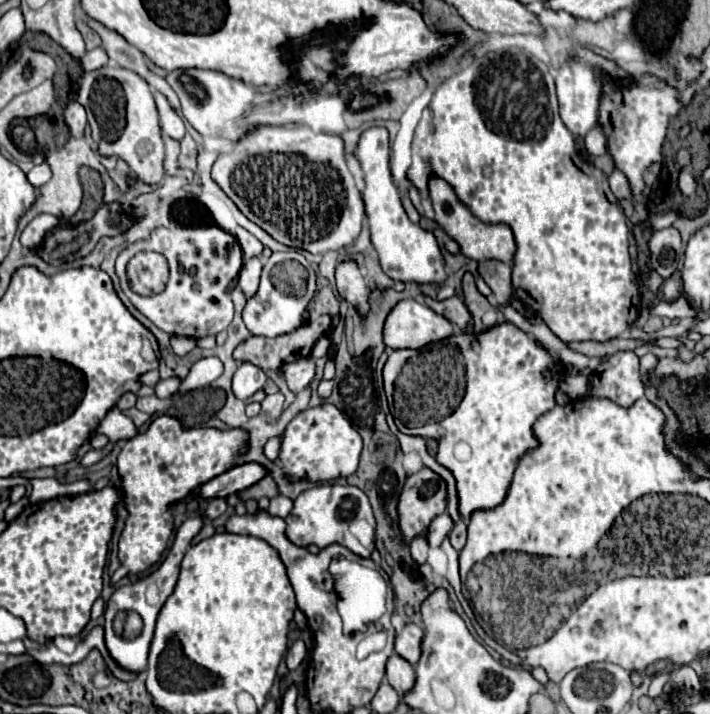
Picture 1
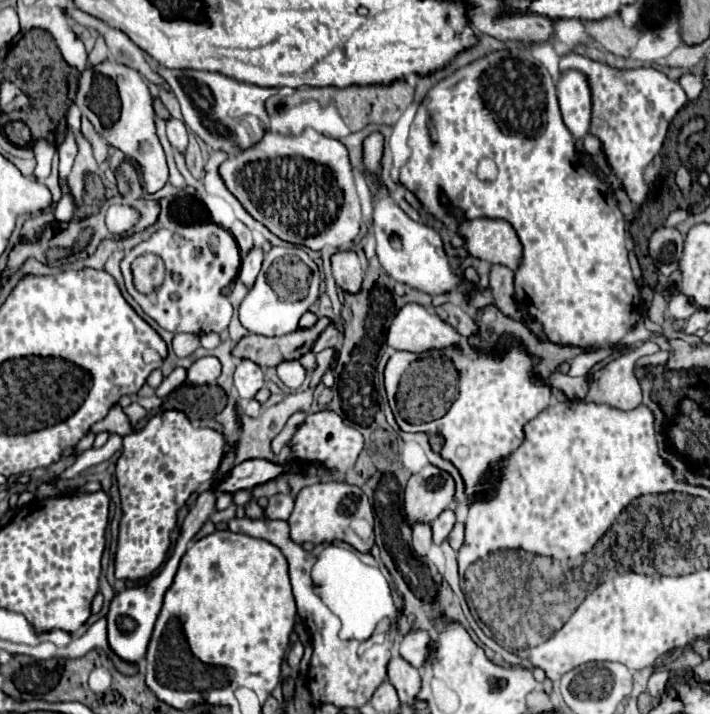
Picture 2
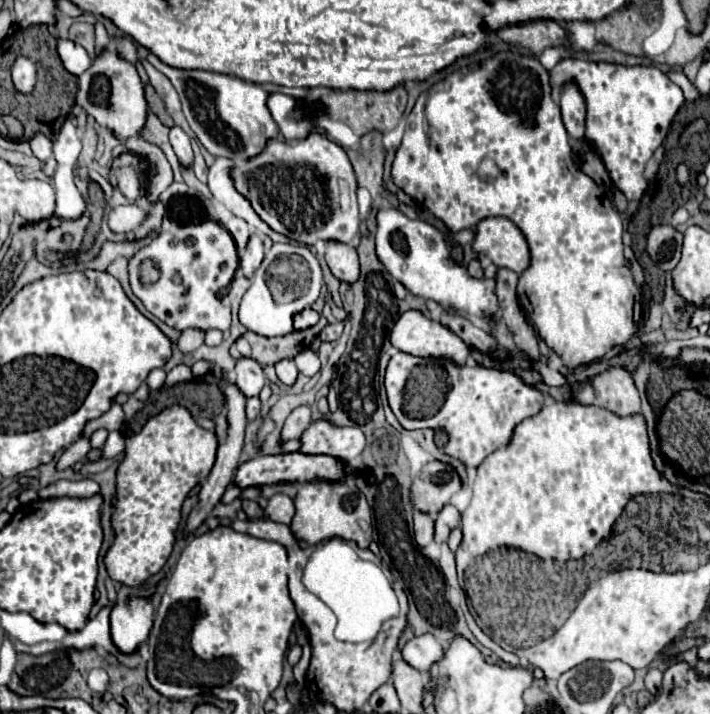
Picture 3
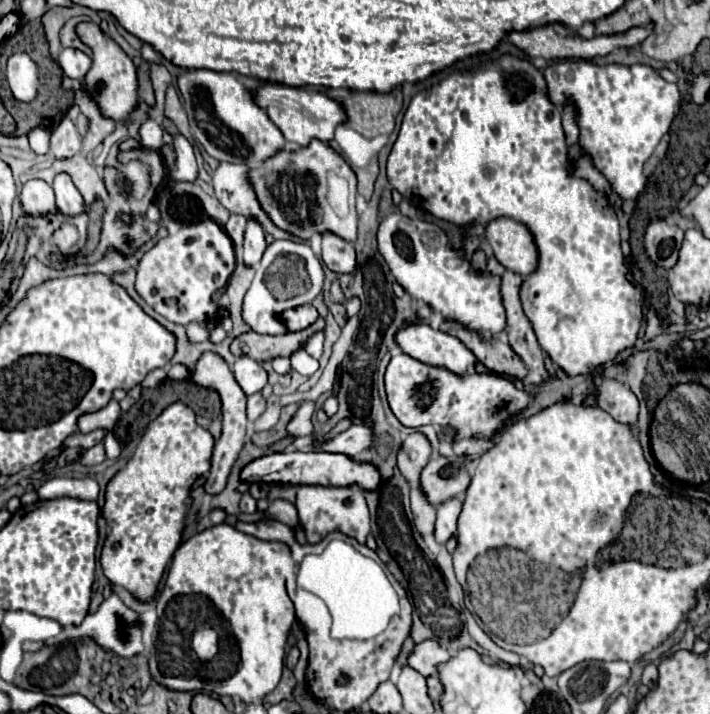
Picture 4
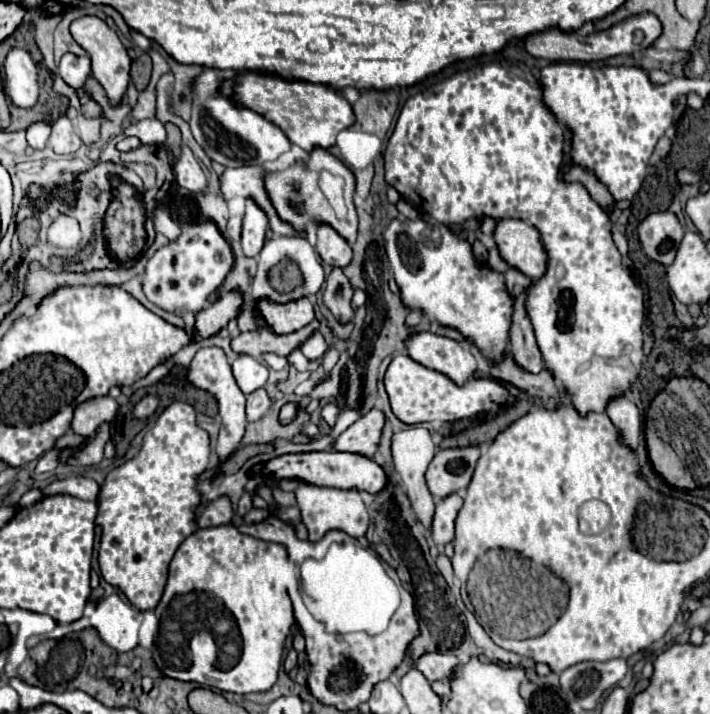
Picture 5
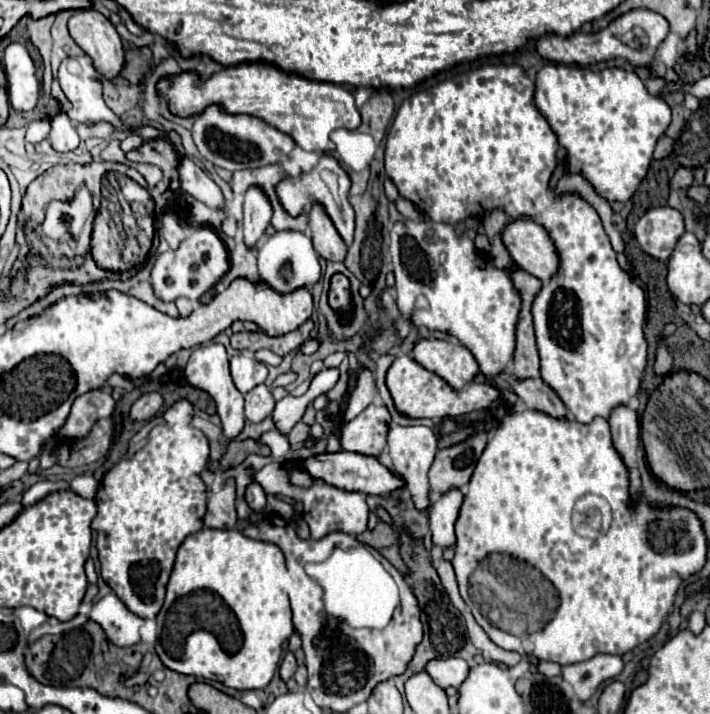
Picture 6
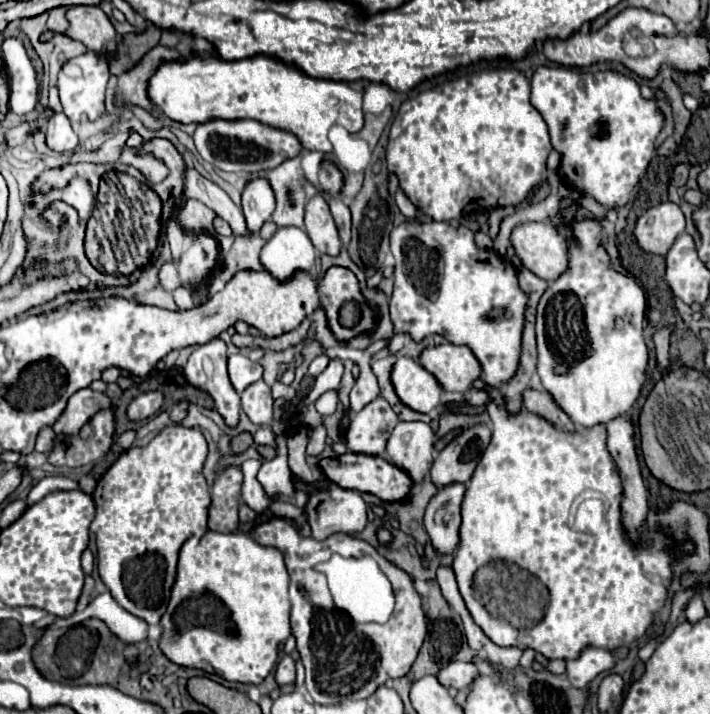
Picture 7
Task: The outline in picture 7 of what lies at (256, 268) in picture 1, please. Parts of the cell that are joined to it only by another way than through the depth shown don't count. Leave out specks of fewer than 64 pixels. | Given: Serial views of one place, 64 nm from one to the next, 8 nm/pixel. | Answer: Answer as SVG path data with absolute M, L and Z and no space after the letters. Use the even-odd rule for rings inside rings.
M256 178L246 184L246 188L242 190L242 210L248 224L248 232L260 232L264 222L270 220L274 212L274 194L268 180Z

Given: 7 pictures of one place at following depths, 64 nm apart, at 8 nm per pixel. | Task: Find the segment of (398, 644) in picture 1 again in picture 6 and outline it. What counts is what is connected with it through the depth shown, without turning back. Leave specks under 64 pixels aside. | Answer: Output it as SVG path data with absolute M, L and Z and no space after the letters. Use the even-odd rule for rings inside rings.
M440 658L440 660L430 660L426 666L424 666L424 672L440 686L440 688L448 688L448 686L454 686L458 688L466 674L468 674L468 662L462 660L462 658Z

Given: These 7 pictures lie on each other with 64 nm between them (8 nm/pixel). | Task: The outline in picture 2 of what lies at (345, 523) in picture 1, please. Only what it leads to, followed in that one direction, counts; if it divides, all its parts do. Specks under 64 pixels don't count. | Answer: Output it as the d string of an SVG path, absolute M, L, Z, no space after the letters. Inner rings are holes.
M326 482L326 484L312 484L298 492L294 512L288 518L290 524L290 536L296 544L324 544L330 540L342 540L350 546L354 546L358 552L370 552L370 544L362 542L350 528L352 518L366 518L370 524L374 524L374 514L368 498L358 486L350 486L344 482Z

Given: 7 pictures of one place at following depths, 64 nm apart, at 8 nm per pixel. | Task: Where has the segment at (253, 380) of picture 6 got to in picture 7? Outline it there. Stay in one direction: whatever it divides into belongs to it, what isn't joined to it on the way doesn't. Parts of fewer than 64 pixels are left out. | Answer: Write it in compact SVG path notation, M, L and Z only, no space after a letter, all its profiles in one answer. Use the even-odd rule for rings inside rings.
M246 354L228 356L228 374L236 392L244 392L250 384L262 380L264 368L258 362L252 362Z

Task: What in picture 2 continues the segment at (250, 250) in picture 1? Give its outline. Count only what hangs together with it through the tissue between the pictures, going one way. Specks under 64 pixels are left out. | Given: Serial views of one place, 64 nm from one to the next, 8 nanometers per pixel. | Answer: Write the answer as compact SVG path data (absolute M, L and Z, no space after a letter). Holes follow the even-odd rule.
M234 222L232 228L230 228L232 236L236 238L238 242L238 248L240 248L240 254L246 256L252 248L254 248L254 238L252 238L252 232L242 224L242 222Z

